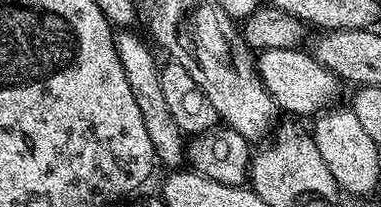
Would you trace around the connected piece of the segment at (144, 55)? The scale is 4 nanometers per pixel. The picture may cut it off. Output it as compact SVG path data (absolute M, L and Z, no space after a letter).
M122 30L116 34L116 51L122 60L122 70L126 72L126 80L130 84L130 92L134 92L134 100L142 111L142 121L146 124L146 132L150 132L150 144L156 153L156 162L167 168L180 168L186 162L186 135L174 124L174 116L170 116L170 108L162 93L160 79L161 63L151 54L147 44L132 30Z

